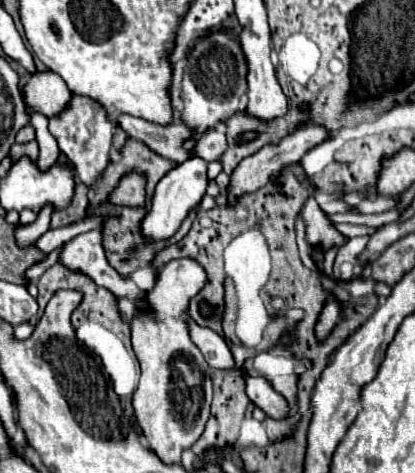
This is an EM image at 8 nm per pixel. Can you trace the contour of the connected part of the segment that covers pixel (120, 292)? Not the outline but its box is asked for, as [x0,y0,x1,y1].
[58,229,144,307]

